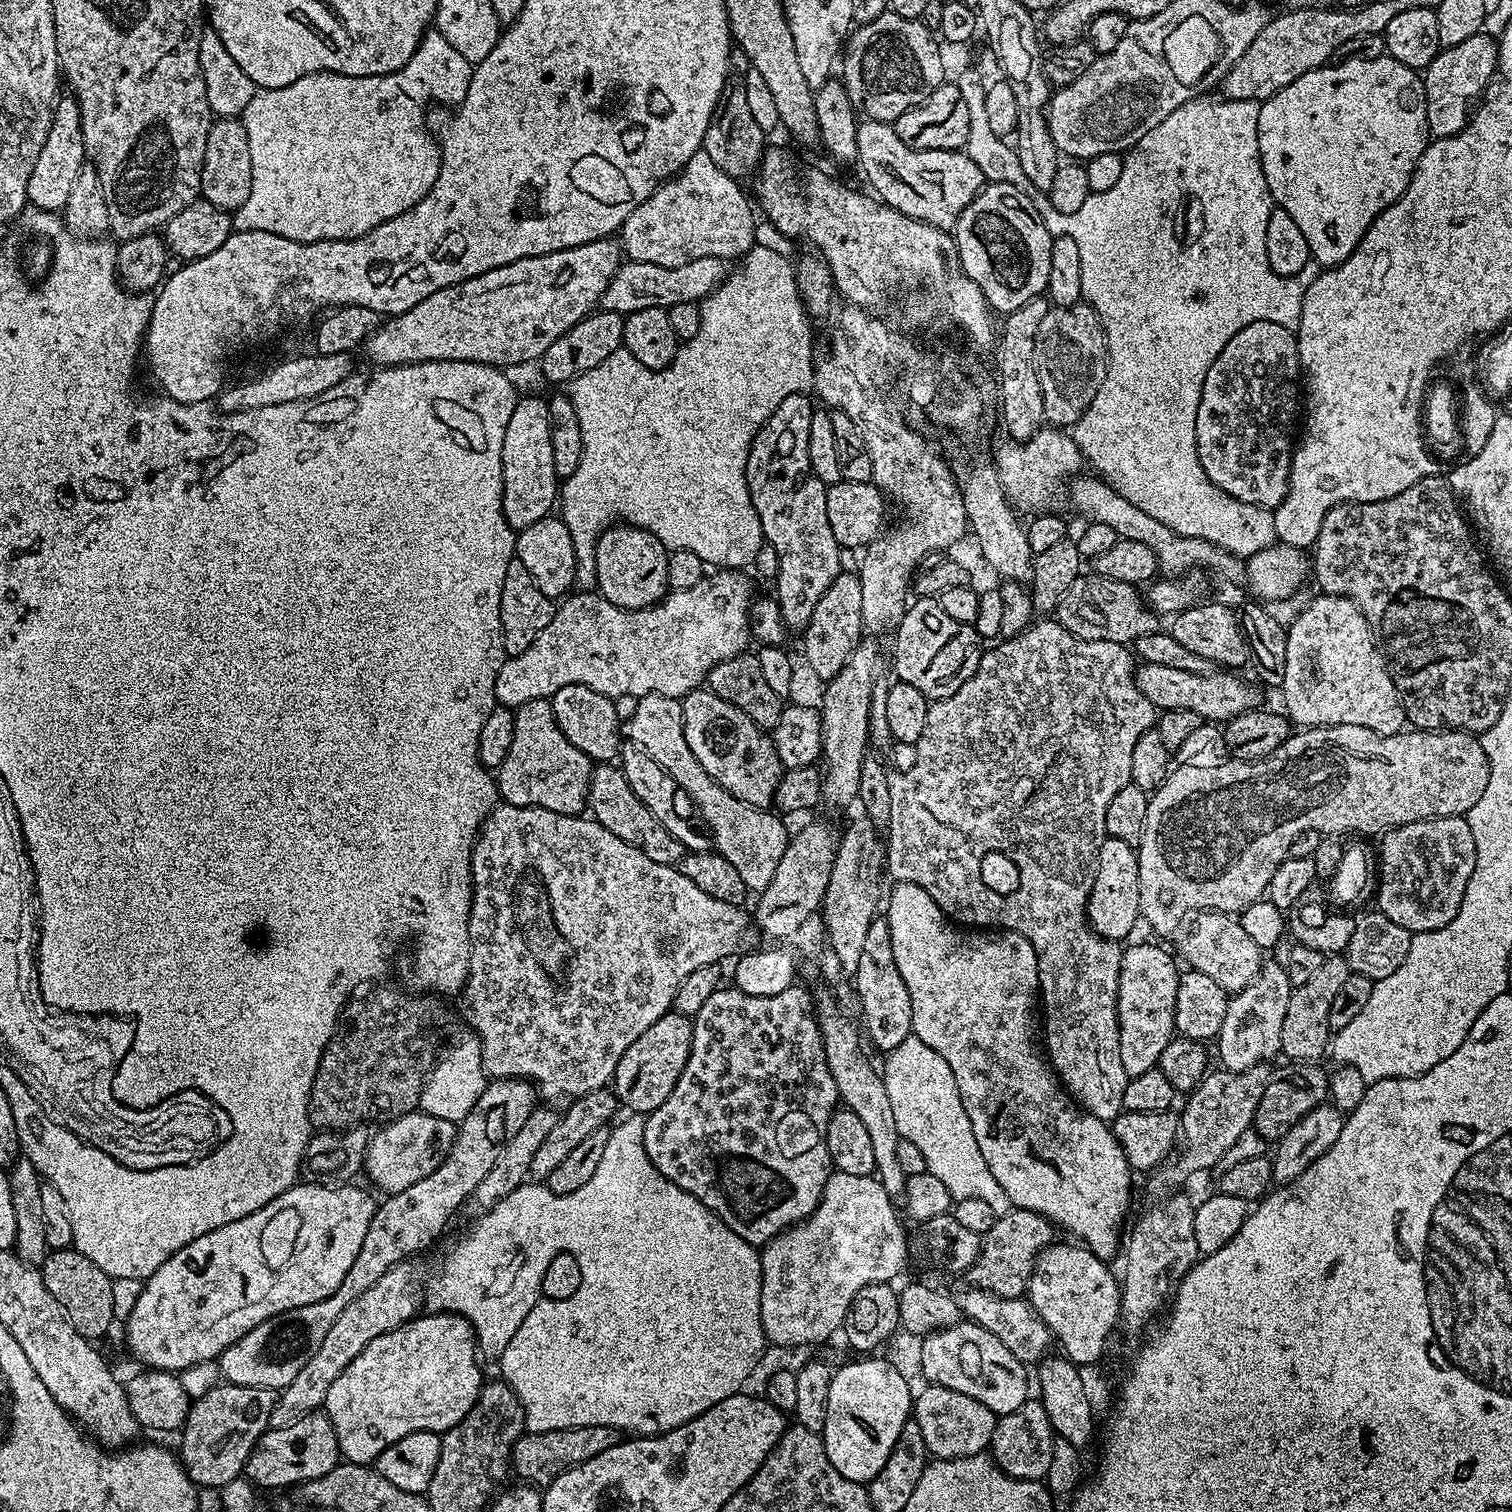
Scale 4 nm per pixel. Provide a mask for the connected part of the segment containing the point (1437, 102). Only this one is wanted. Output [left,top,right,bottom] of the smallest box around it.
[1423,31,1500,137]

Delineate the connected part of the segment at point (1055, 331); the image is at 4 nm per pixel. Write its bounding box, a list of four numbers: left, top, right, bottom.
[1032,302,1108,426]

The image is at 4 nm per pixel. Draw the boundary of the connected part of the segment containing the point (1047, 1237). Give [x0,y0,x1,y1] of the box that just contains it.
[966,1206,1054,1299]

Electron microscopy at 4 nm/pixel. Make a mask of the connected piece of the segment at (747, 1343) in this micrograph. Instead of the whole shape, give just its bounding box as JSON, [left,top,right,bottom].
[426,1114,766,1438]

